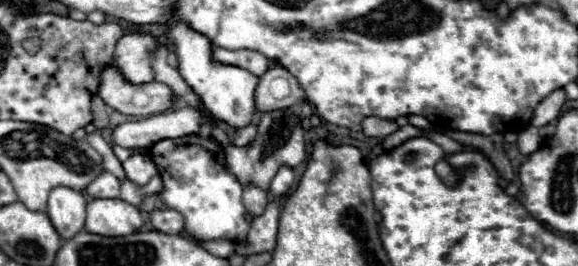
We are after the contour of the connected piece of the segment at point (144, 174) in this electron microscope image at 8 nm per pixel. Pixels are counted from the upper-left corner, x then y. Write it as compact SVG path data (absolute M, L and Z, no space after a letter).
M131 155L125 163L123 169L127 173L127 179L133 181L135 185L147 185L151 177L155 177L159 171L155 167L155 163L151 161L151 157L147 155Z

